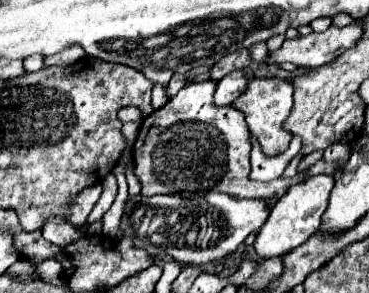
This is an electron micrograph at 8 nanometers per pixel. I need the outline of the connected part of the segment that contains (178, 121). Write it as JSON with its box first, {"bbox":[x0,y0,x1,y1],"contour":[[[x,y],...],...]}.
{"bbox":[132,81,340,199],"contour":[[[194,81],[184,85],[174,99],[164,107],[156,109],[142,121],[140,133],[132,147],[134,173],[140,181],[142,195],[206,195],[206,193],[228,193],[244,199],[266,199],[274,195],[282,197],[290,185],[318,173],[336,175],[340,173],[328,161],[320,161],[306,173],[292,179],[274,179],[268,183],[250,181],[250,131],[242,111],[234,107],[218,107],[214,103],[216,81]]]}

